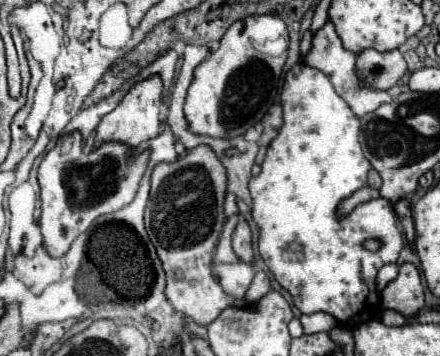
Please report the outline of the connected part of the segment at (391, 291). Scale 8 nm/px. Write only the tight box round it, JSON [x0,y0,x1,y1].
[382,263,424,317]

